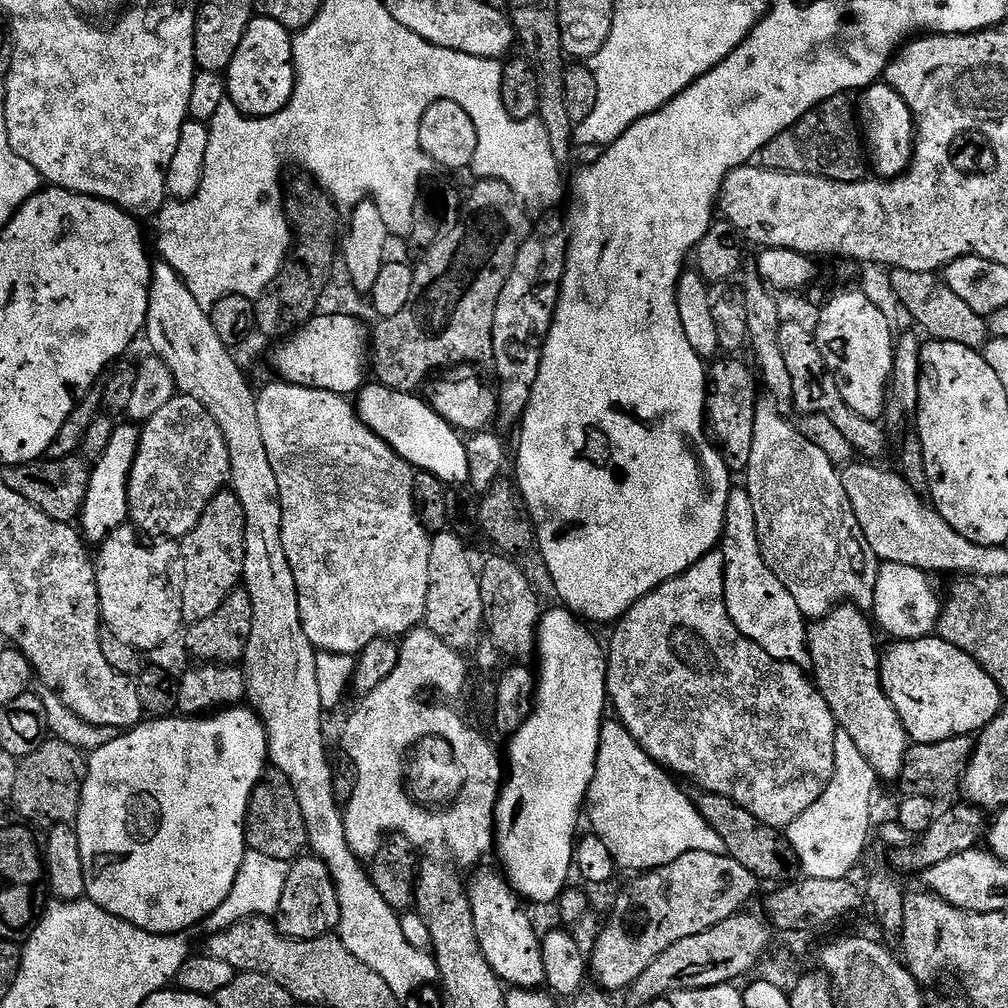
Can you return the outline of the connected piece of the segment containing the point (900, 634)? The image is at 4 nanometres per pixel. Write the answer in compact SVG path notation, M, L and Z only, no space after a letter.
M881 563L878 574L878 586L874 590L874 620L881 629L892 635L893 641L897 640L920 640L923 636L933 635L940 623L940 609L942 607L942 596L936 593L932 585L933 577L927 572L918 570L914 566L902 566L901 564Z

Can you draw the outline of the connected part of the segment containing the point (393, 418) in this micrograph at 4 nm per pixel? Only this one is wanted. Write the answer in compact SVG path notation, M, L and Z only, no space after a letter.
M379 382L365 383L354 400L360 420L413 468L434 474L445 486L468 484L466 443L461 433L432 409L427 399L410 392L395 392Z

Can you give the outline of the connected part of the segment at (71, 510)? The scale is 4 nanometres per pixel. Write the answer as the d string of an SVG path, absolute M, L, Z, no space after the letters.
M79 455L67 456L61 460L51 458L31 460L29 464L5 467L2 472L6 486L10 486L14 494L22 494L22 498L26 498L26 502L33 504L38 510L42 510L42 514L63 524L79 521L88 493L89 475L89 465Z

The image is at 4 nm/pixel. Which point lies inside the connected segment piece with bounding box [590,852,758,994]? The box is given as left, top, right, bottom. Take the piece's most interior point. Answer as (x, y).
(693, 893)

